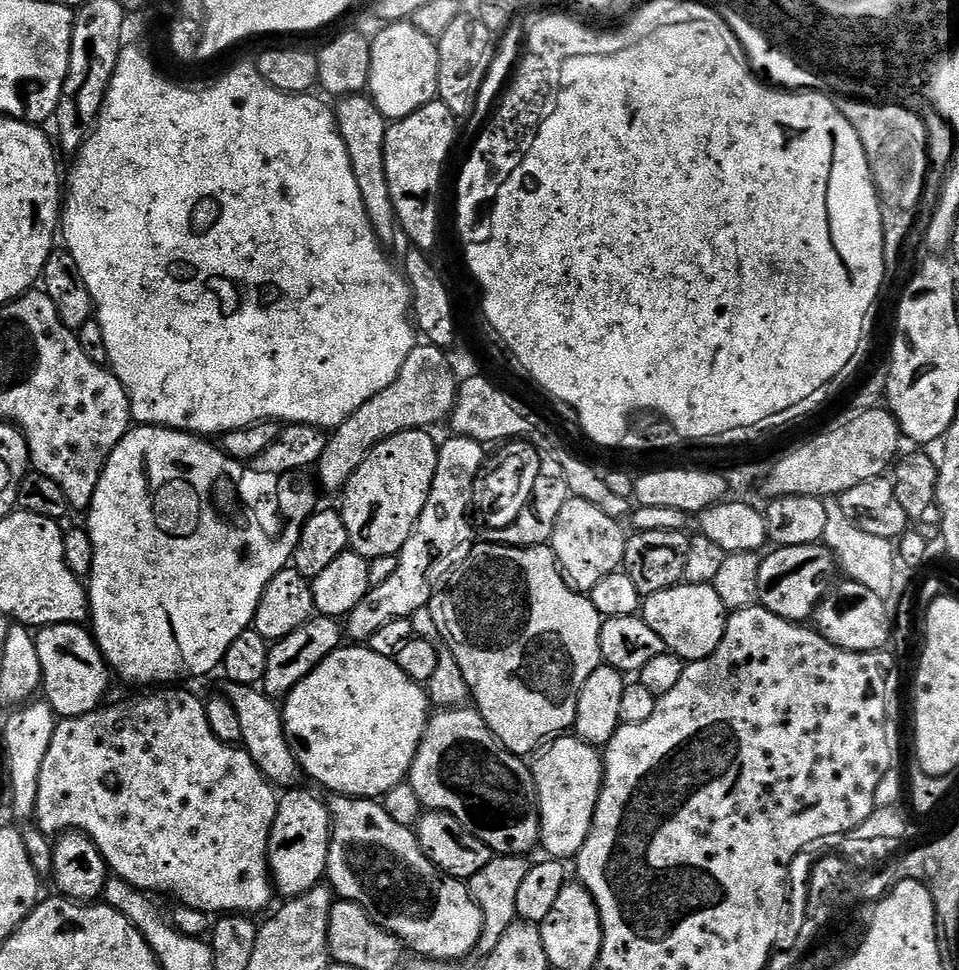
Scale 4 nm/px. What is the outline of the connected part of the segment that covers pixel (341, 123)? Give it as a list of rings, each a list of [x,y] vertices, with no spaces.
[[[357,94],[341,96],[335,101],[336,125],[340,131],[342,142],[346,142],[346,154],[350,154],[350,166],[354,170],[354,178],[358,181],[358,191],[362,194],[362,206],[366,206],[366,214],[376,231],[376,237],[385,246],[391,246],[398,237],[396,211],[394,202],[390,198],[390,182],[386,182],[386,134],[389,121],[385,120],[382,110],[372,100],[371,95]]]

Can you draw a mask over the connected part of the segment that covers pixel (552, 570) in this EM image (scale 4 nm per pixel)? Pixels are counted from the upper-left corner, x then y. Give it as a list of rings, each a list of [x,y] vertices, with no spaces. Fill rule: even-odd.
[[[477,543],[459,569],[459,576],[460,581],[457,584],[449,583],[432,593],[432,600],[426,611],[434,618],[434,626],[438,626],[443,647],[448,648],[450,654],[454,654],[458,661],[458,666],[462,669],[462,678],[466,678],[471,703],[476,711],[482,714],[486,726],[495,734],[503,748],[521,758],[528,758],[528,755],[531,757],[545,742],[567,733],[575,725],[578,694],[582,686],[586,686],[586,678],[590,678],[590,674],[594,674],[594,670],[598,670],[602,663],[600,635],[604,620],[585,593],[570,590],[570,586],[564,581],[563,572],[560,571],[560,564],[548,544],[536,544],[533,548],[511,548],[508,544]]]

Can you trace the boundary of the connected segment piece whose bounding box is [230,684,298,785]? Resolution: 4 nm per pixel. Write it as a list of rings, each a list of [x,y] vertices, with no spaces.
[[[232,684],[230,690],[230,699],[241,722],[243,748],[254,758],[267,780],[277,785],[291,785],[296,772],[298,776],[298,765],[295,756],[292,755],[292,742],[288,739],[288,733],[284,731],[284,718],[277,701],[273,697],[265,696],[256,686]]]

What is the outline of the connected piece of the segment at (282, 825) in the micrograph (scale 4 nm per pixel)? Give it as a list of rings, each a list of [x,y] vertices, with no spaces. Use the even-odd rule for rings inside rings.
[[[293,787],[279,797],[276,805],[276,817],[268,843],[268,871],[272,877],[275,891],[284,895],[284,898],[301,896],[317,887],[325,879],[328,871],[328,841],[332,834],[332,815],[328,813],[327,803],[319,800],[312,792],[304,788]]]

